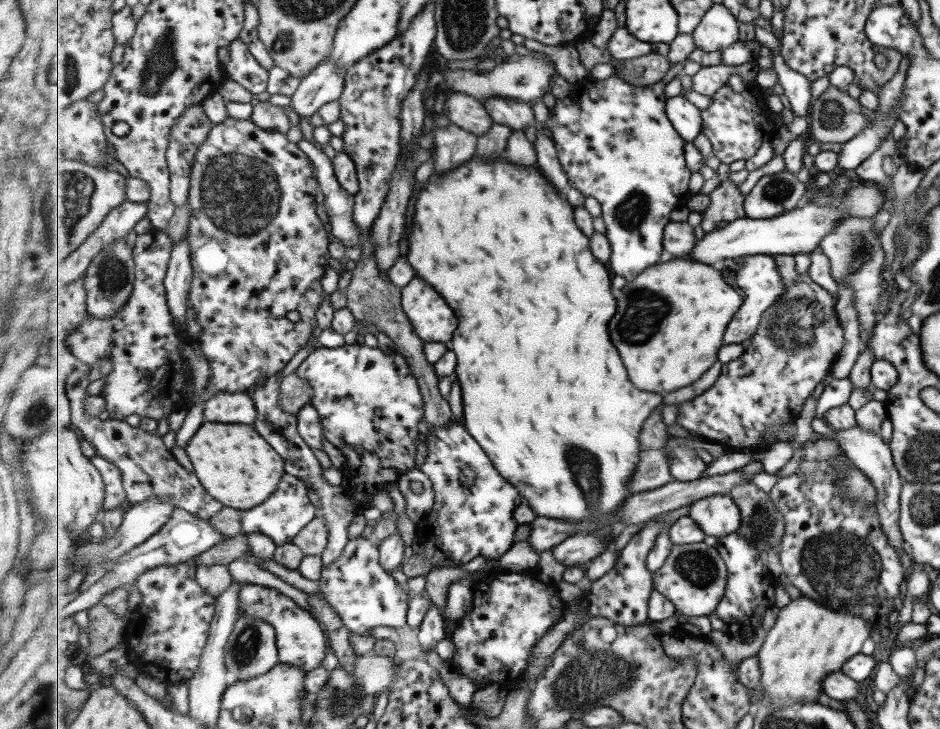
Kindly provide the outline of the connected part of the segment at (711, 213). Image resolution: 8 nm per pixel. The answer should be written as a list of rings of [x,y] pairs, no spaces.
[[[722,164],[717,171],[721,177],[722,183],[713,191],[710,198],[710,205],[707,210],[703,210],[704,221],[702,228],[705,233],[713,231],[717,222],[733,222],[738,218],[747,217],[744,207],[746,196],[739,192],[739,185],[733,184],[729,180],[729,172],[734,167],[728,164]]]

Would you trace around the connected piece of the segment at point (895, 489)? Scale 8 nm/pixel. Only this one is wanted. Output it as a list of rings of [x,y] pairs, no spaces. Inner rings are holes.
[[[857,427],[849,428],[847,431],[834,432],[831,438],[813,432],[810,439],[800,445],[799,455],[801,456],[801,460],[804,459],[805,456],[806,444],[808,442],[815,442],[815,440],[833,440],[835,444],[840,446],[843,454],[845,454],[845,458],[853,464],[853,467],[859,469],[859,471],[872,482],[876,492],[876,501],[874,502],[876,505],[874,508],[878,515],[879,525],[881,525],[881,533],[885,535],[885,538],[889,541],[889,545],[897,551],[901,566],[906,570],[911,568],[913,562],[904,551],[903,542],[901,542],[902,536],[897,522],[899,514],[898,496],[903,480],[899,477],[897,470],[895,470],[895,466],[892,464],[892,457],[888,449],[888,444],[883,443],[879,433],[875,434],[873,431],[861,431],[861,429],[857,429]]]

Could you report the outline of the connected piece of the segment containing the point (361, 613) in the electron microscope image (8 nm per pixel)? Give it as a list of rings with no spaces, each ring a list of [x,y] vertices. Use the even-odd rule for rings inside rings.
[[[357,537],[355,540],[349,541],[342,557],[329,566],[325,566],[322,577],[318,580],[326,600],[341,615],[348,628],[361,636],[369,636],[370,630],[378,626],[397,629],[408,624],[408,608],[411,601],[408,590],[404,589],[402,584],[381,566],[379,562],[380,545],[368,539]]]

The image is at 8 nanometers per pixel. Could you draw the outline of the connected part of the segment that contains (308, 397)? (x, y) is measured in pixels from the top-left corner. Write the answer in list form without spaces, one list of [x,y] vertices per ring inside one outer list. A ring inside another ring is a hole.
[[[295,372],[283,377],[281,386],[283,388],[281,390],[283,411],[287,411],[287,413],[298,415],[301,412],[301,408],[310,404],[310,401],[313,400],[313,395],[315,395],[311,383],[303,380]]]

